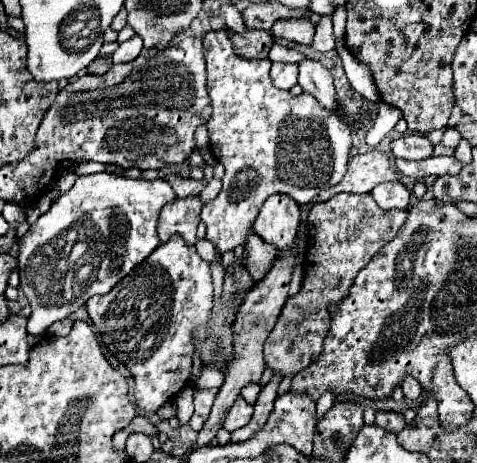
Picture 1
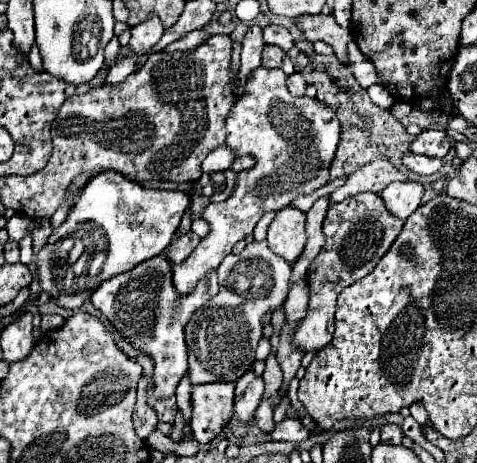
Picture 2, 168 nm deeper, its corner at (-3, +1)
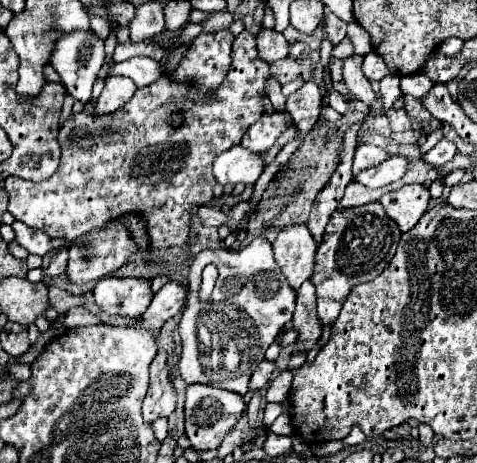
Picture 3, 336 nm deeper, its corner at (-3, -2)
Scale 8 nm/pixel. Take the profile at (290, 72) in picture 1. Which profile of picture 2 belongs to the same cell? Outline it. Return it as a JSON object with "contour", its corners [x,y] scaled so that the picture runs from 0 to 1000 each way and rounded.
{"contour":[[[612,160],[612,164],[604,164],[604,194],[608,194],[608,203],[612,207],[637,207],[642,203],[642,173],[637,173],[637,164],[633,160]]]}

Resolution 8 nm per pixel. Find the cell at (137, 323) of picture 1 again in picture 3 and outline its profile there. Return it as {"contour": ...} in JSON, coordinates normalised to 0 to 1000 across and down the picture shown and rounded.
{"contour":[[[218,598],[201,616],[201,659],[226,680],[294,689],[319,650],[319,607],[302,598]]]}

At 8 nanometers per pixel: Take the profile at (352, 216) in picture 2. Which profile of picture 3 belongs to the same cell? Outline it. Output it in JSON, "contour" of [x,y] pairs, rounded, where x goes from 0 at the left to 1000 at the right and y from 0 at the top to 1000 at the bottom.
{"contour":[[[767,438],[696,460],[679,499],[679,521],[662,546],[658,594],[650,598],[662,620],[667,693],[675,702],[696,702],[704,693],[717,654],[725,650],[738,620],[780,607],[801,590],[801,581],[830,546],[839,508],[843,499],[834,486],[826,486],[826,477],[818,477],[818,469],[809,469],[797,438]]]}

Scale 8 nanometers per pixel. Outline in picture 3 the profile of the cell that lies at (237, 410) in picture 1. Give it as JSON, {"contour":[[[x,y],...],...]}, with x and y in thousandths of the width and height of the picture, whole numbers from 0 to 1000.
{"contour":[[[558,775],[549,784],[541,784],[537,801],[524,814],[524,844],[545,844],[549,836],[558,836],[566,814],[570,814],[570,806],[574,806],[574,784],[566,784]]]}

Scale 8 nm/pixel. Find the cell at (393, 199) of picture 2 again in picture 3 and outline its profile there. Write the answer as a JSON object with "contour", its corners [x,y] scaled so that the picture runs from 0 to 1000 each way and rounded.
{"contour":[[[847,400],[843,408],[809,417],[797,430],[805,456],[834,482],[843,503],[876,482],[885,460],[897,451],[897,434],[901,417],[885,400]]]}

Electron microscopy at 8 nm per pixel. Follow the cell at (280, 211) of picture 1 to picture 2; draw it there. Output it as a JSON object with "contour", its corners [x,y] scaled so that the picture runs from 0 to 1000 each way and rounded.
{"contour":[[[591,449],[562,492],[562,531],[574,549],[616,570],[642,527],[642,462],[621,449]]]}

